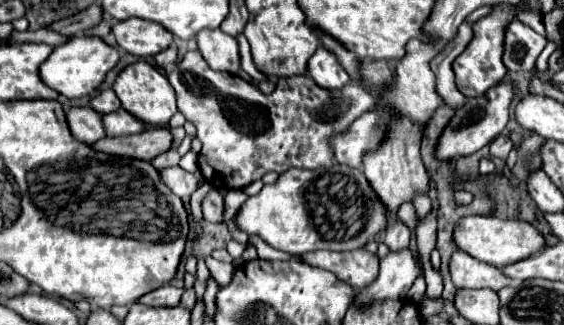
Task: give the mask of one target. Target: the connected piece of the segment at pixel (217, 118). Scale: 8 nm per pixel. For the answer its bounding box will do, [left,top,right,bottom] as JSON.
[167,51,393,189]

